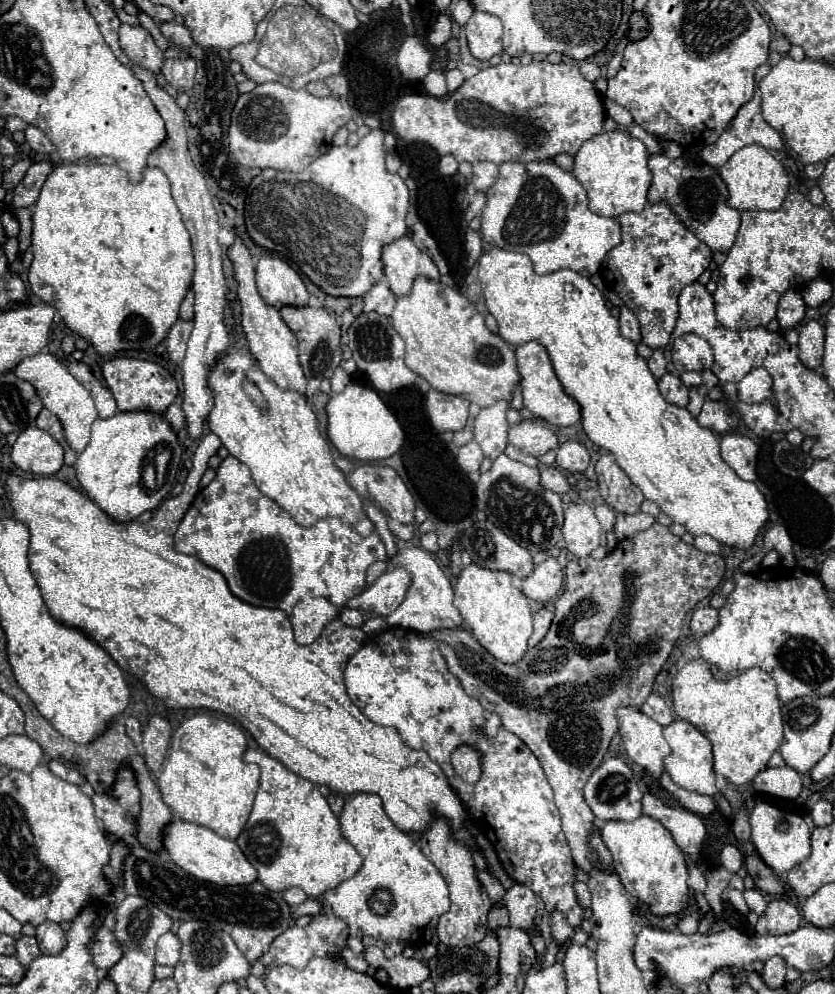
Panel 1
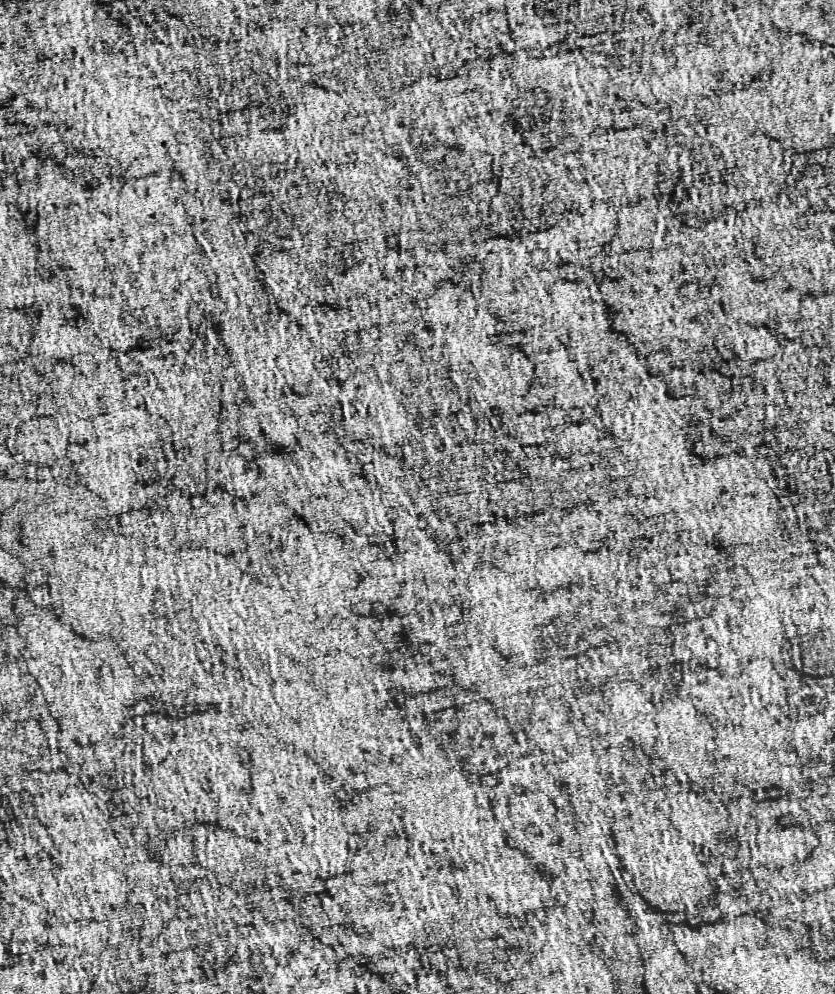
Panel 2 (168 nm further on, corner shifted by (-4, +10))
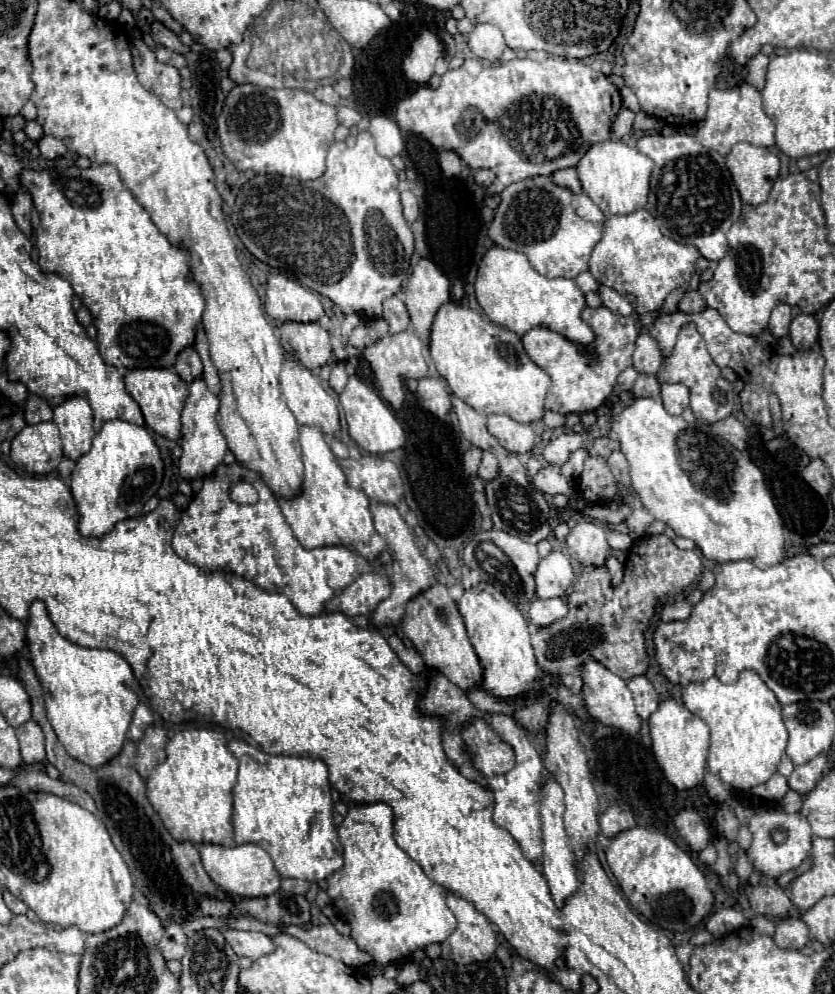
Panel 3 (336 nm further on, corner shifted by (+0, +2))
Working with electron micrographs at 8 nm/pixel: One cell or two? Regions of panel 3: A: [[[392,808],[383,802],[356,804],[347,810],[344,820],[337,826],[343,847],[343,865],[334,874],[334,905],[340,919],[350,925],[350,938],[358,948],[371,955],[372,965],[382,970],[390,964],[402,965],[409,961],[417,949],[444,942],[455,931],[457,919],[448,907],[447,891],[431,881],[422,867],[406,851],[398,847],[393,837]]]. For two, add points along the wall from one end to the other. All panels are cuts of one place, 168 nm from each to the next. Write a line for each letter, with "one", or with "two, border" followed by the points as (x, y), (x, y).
A: one

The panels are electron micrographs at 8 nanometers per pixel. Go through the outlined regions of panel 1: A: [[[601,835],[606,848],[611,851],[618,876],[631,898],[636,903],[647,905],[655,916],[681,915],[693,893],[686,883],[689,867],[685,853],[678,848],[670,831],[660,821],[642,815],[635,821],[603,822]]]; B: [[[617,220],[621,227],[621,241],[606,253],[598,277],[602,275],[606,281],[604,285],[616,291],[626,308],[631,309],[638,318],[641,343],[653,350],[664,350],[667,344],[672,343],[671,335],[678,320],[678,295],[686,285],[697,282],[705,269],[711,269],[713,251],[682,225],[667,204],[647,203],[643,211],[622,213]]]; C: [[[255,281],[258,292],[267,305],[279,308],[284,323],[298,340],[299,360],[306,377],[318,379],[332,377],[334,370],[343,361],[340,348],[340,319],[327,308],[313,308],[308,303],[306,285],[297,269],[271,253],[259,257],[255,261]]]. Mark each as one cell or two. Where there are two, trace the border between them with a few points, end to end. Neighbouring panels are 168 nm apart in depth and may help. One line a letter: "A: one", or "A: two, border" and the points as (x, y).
A: one
B: one
C: two, border (309, 305), (300, 307), (285, 305), (279, 308)

